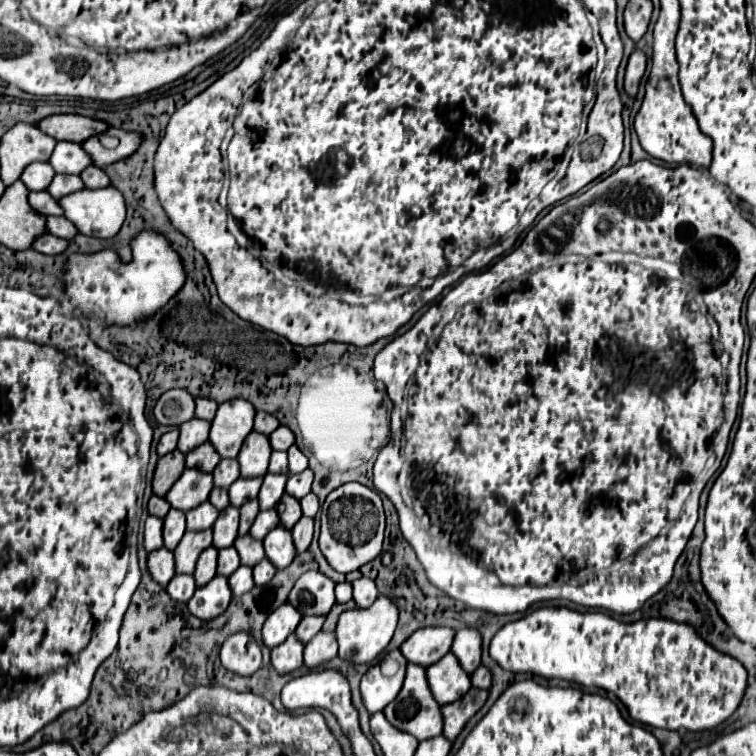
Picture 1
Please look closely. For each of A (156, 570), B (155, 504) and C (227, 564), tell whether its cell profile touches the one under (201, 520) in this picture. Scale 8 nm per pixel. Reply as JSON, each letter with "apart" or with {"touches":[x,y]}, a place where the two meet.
{"A":"apart","B":"apart","C":"apart"}

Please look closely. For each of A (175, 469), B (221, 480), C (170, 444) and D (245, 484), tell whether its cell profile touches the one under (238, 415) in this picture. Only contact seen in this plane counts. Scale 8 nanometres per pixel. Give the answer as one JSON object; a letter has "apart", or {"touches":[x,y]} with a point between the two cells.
{"A":"apart","B":{"touches":[228,458]},"C":"apart","D":"apart"}

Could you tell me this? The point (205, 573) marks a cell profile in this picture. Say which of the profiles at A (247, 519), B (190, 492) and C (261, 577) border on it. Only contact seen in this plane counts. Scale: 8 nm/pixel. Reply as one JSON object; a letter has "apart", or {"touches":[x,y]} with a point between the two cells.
{"A":"apart","B":"apart","C":"apart"}

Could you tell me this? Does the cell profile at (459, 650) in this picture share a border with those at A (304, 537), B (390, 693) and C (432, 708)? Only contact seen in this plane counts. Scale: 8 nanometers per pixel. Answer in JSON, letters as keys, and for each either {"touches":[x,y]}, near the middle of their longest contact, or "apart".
{"A":"apart","B":"apart","C":"apart"}

